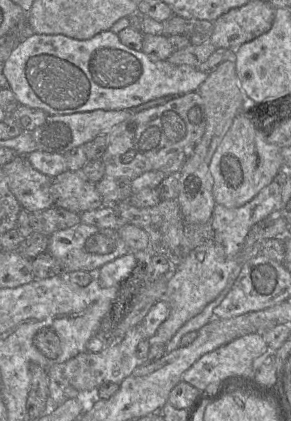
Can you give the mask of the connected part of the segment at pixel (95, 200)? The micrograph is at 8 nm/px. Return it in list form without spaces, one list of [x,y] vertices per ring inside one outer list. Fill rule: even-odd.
[[[66,170],[53,178],[51,194],[53,206],[81,214],[104,205],[96,183],[85,178],[81,171]]]

